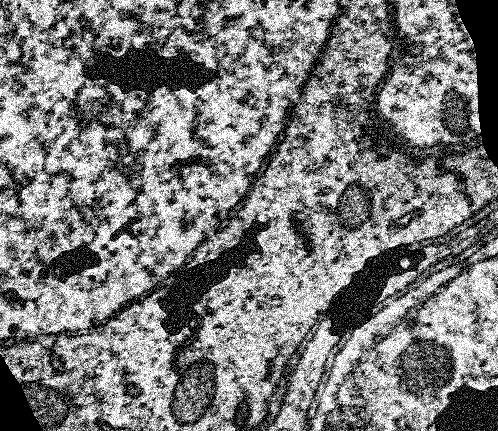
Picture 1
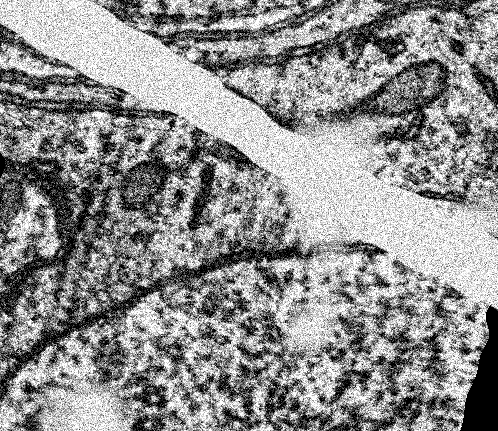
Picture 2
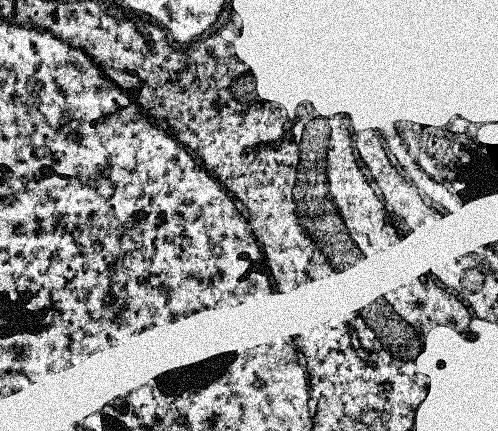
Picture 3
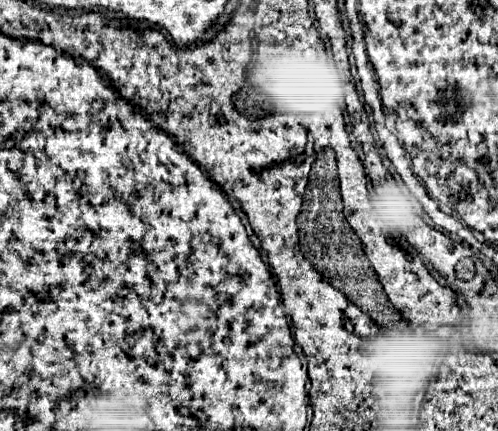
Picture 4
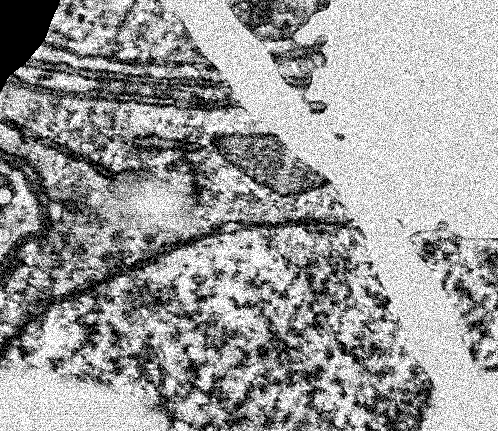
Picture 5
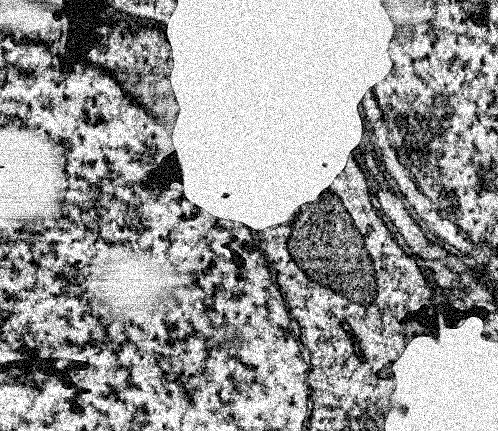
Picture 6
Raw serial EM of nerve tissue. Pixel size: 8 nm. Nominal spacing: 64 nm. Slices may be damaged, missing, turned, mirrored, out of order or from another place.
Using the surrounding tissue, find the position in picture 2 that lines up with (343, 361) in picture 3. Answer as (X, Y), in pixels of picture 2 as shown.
(416, 155)

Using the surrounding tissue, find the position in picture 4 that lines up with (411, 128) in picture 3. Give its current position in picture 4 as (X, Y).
(420, 149)

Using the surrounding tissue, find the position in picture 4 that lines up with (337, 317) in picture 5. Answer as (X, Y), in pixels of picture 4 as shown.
(196, 340)

